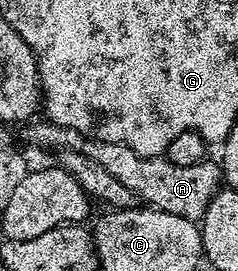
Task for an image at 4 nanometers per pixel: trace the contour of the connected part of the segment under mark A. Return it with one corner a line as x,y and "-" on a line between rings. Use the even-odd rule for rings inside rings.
34,119
25,126
22,137
30,145
39,145
42,149
59,151
62,149
75,149
84,155
96,159
100,166
108,171
112,178
118,179
124,187
134,193
139,202
145,203
149,208
166,211
168,214
178,215
192,222
199,222
208,203
218,192
221,180
221,166
212,159
201,161
198,164
181,167
161,157
138,157
132,147
124,147
120,143
107,141
93,141
91,137
80,135
80,131
60,127
48,119

